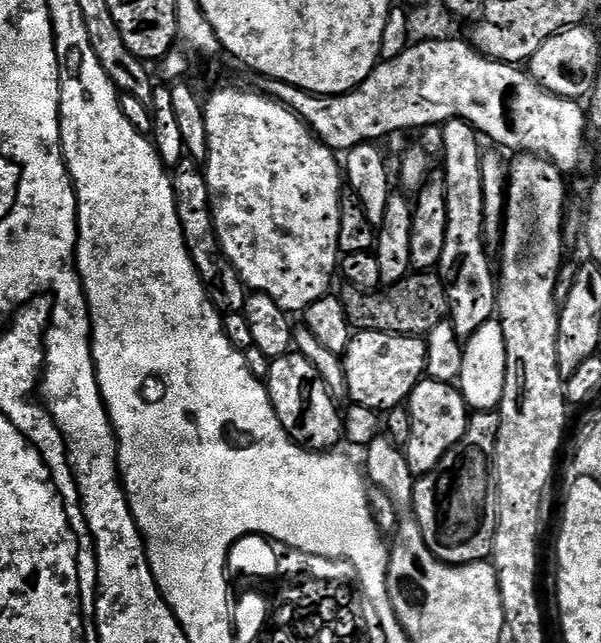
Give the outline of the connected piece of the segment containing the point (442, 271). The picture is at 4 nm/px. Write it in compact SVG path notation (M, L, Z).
M447 120L442 126L442 132L444 132L444 173L442 173L442 179L446 183L447 188L445 190L446 198L446 210L449 212L449 217L446 218L446 242L445 250L442 252L441 260L438 265L438 273L441 279L447 285L449 306L451 308L450 321L453 324L453 328L456 331L457 337L467 338L474 334L474 330L478 330L478 326L482 326L482 322L493 319L498 312L498 276L494 271L494 264L488 261L488 248L484 245L486 243L486 235L484 232L484 208L483 208L483 178L482 178L482 166L483 156L485 149L480 148L482 143L482 137L473 124L467 124L465 120Z

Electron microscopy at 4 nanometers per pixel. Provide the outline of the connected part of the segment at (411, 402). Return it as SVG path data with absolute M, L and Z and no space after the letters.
M425 378L412 391L406 401L406 407L412 415L410 442L402 450L412 475L416 478L433 472L442 462L442 458L458 442L462 442L462 434L466 434L466 426L470 409L455 383L436 381Z

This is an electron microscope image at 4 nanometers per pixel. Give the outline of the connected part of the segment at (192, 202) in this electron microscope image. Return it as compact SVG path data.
M185 158L175 165L171 178L178 206L178 218L182 222L186 246L190 250L200 281L221 313L243 313L244 303L248 301L250 292L236 267L220 249L220 240L216 237L216 223L212 221L212 199L205 169L197 161Z

